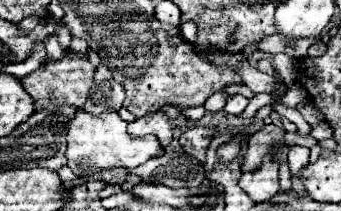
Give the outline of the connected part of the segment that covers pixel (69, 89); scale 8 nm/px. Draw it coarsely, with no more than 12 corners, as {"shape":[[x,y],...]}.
{"shape":[[67,50],[21,78],[37,110],[83,108],[95,66]]}

